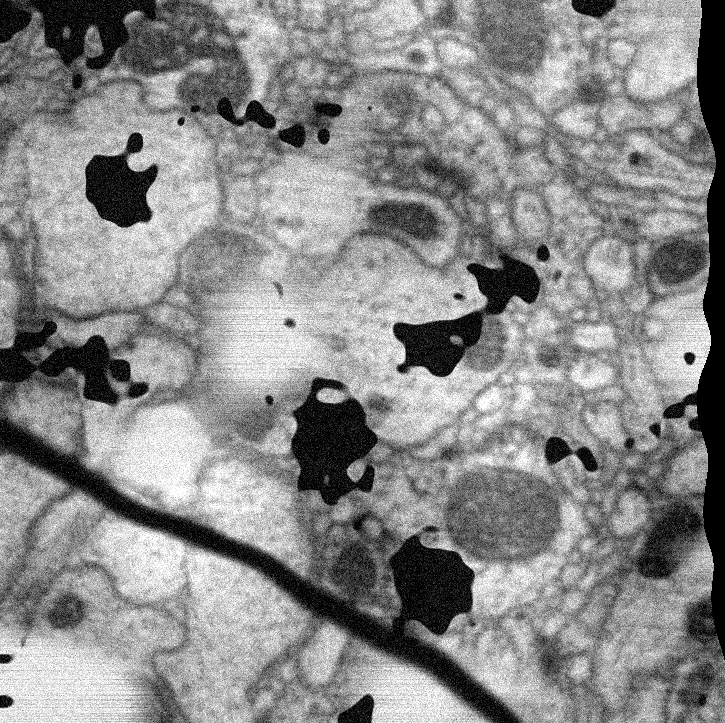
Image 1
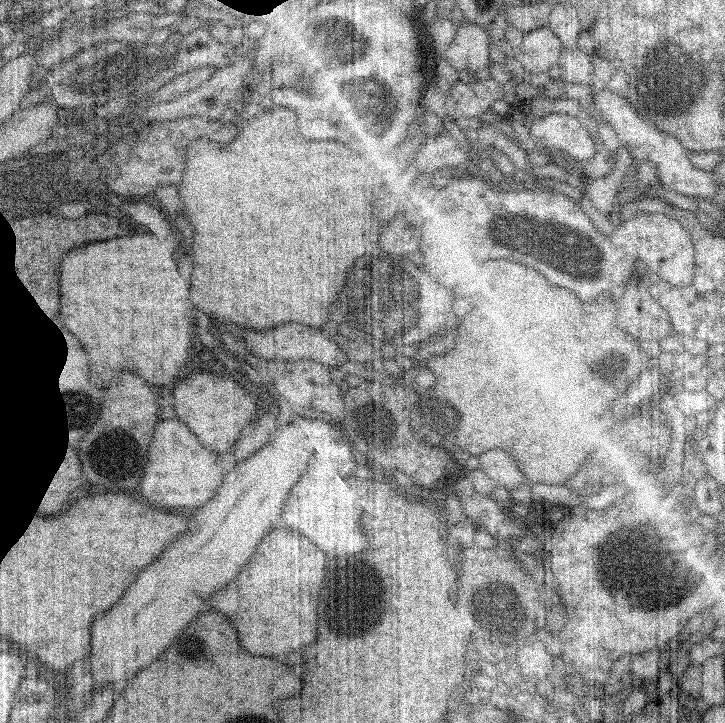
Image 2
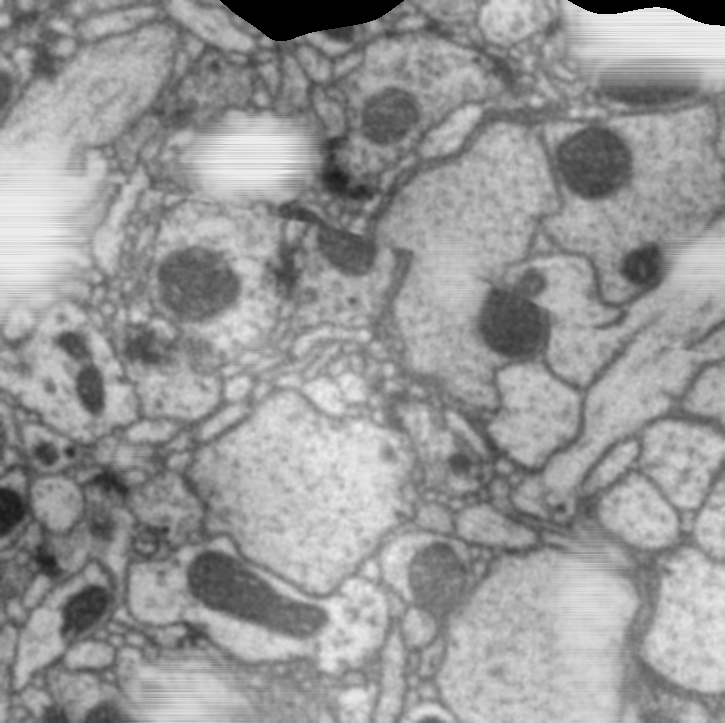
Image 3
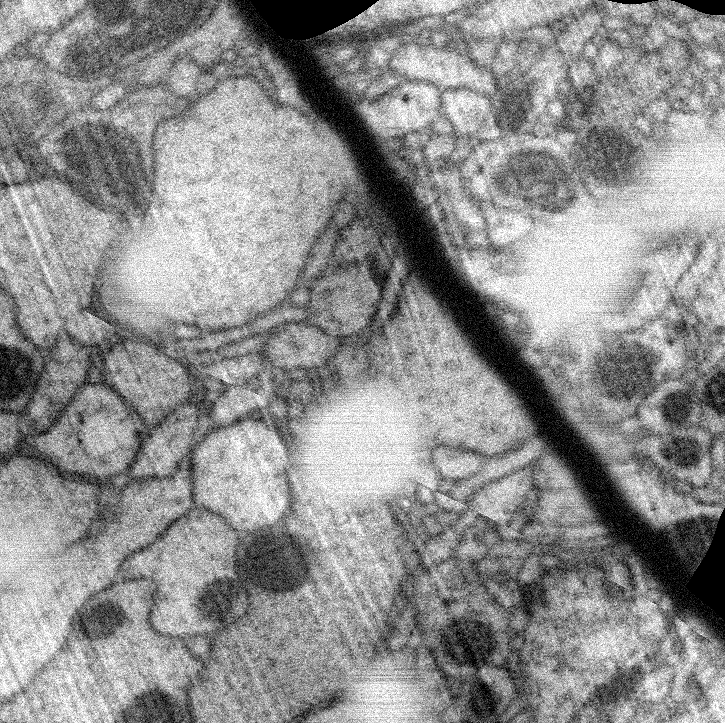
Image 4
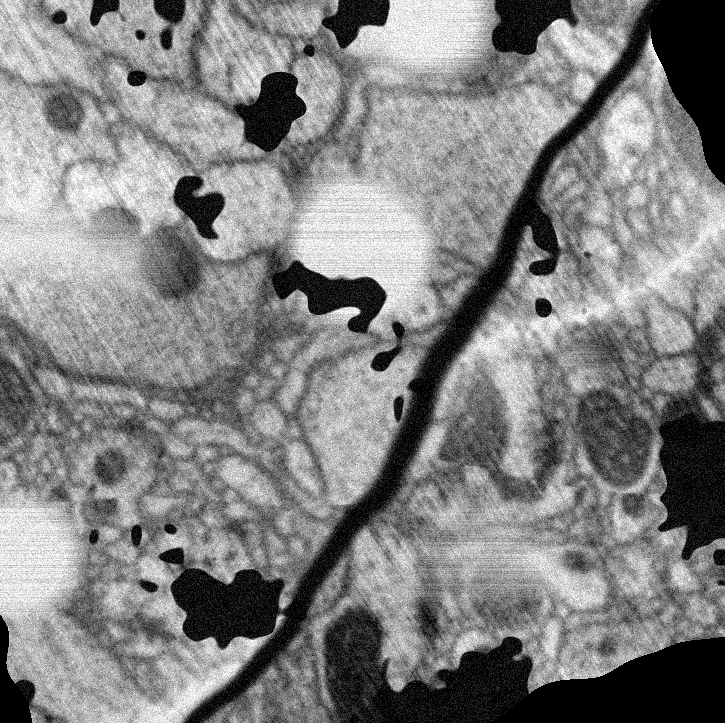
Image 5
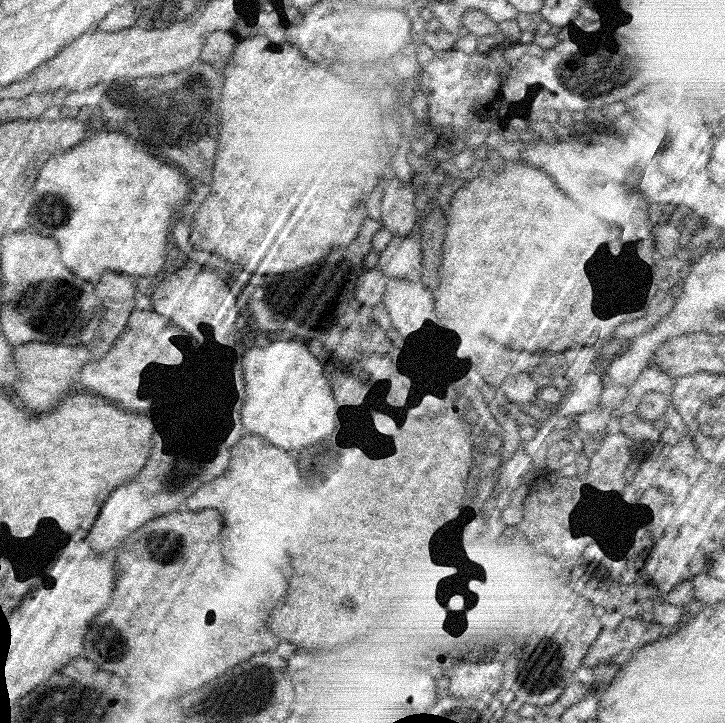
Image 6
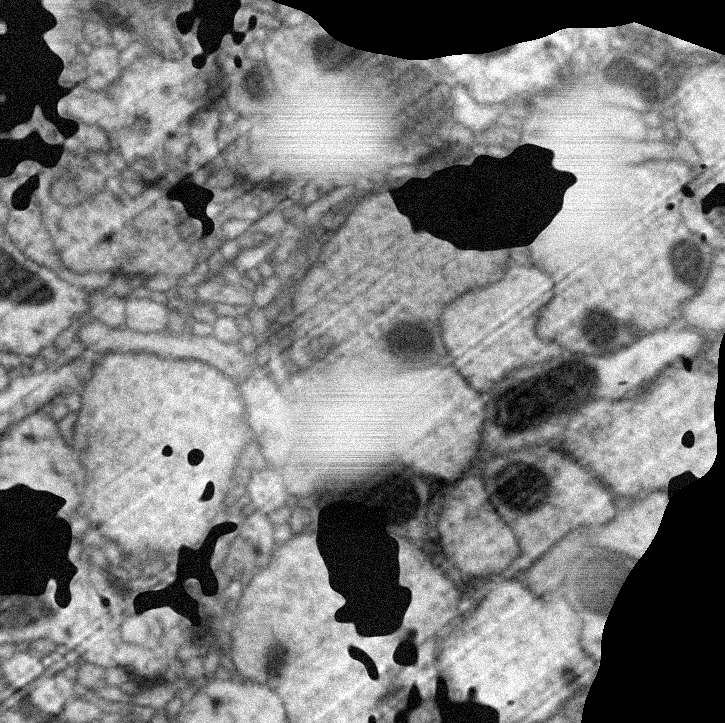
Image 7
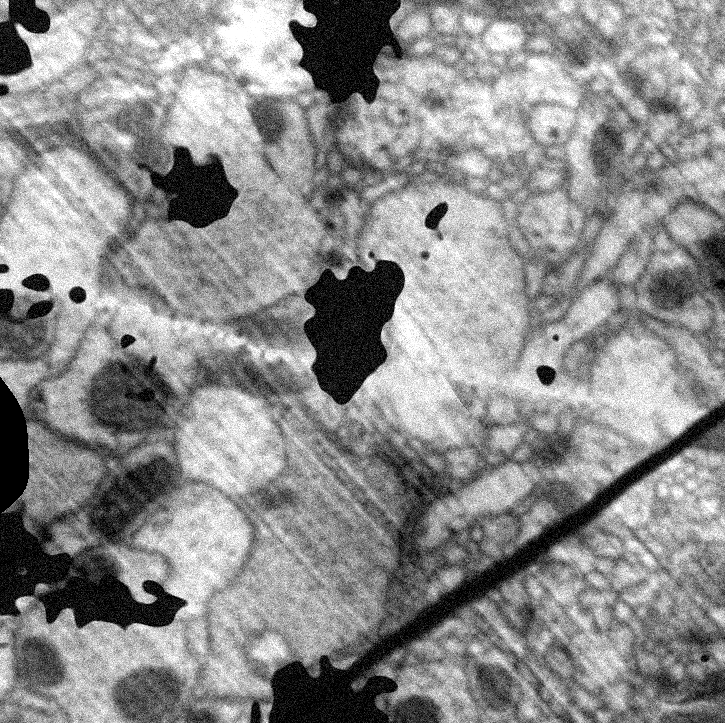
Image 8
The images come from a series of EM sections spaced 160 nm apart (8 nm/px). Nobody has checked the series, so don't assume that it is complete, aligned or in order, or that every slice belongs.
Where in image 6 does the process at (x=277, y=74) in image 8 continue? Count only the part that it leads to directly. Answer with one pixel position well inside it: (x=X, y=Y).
(x=331, y=32)

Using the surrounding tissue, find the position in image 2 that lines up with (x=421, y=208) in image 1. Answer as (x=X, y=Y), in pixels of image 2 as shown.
(x=563, y=232)

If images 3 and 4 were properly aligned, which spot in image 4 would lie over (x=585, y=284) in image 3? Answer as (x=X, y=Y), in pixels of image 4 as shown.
(x=165, y=599)

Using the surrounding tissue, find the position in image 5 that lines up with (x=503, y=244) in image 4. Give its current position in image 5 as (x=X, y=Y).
(x=560, y=447)

